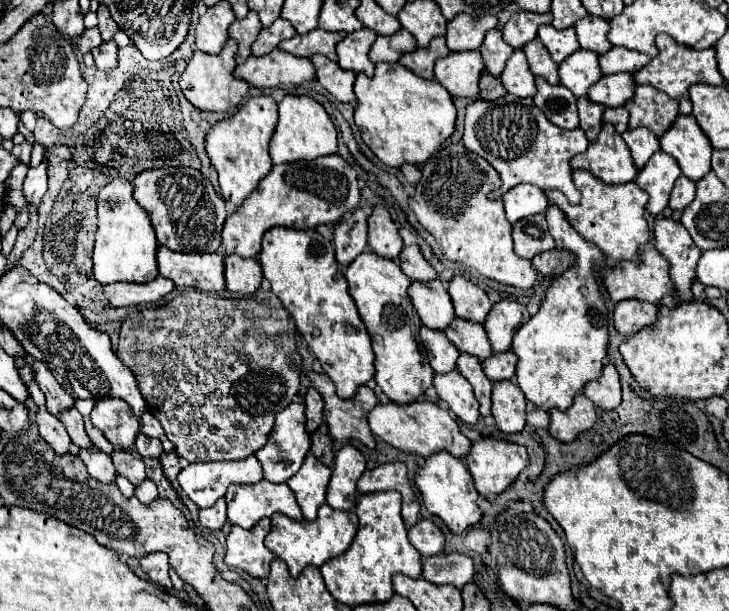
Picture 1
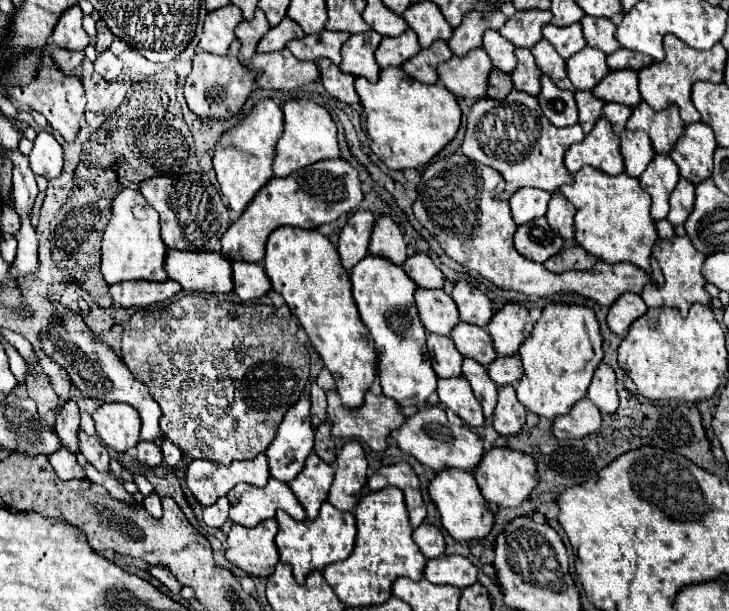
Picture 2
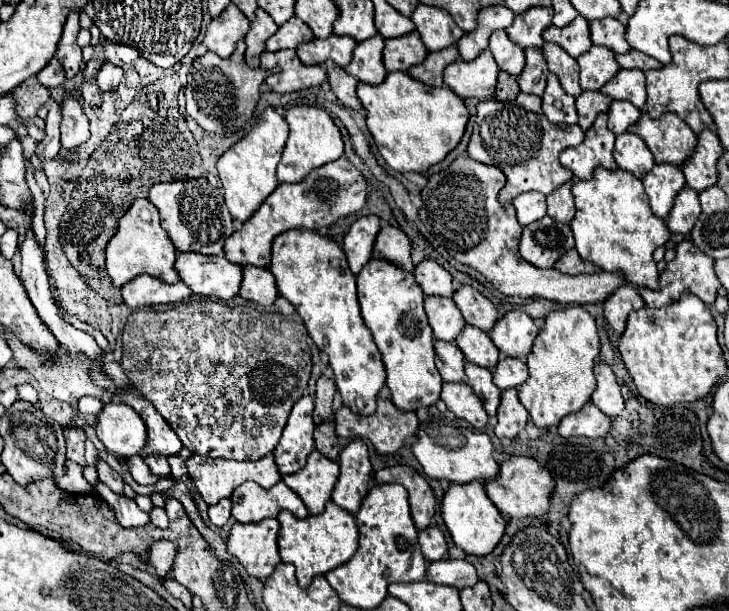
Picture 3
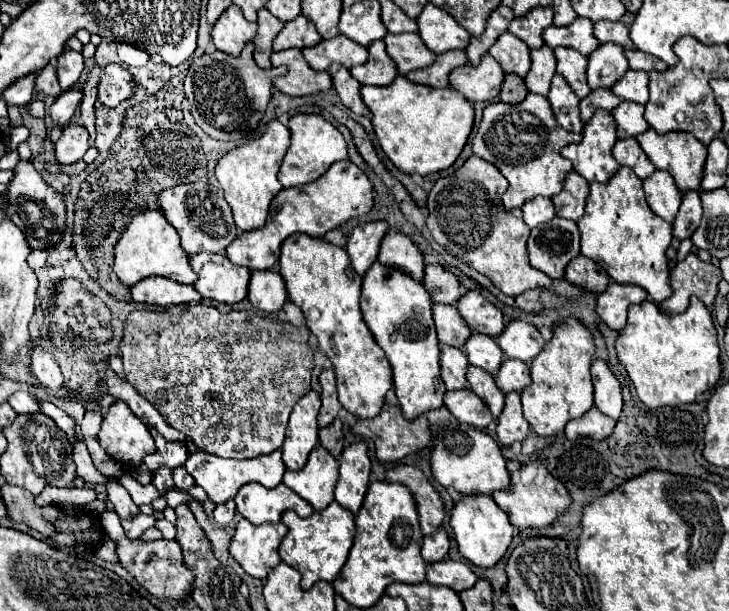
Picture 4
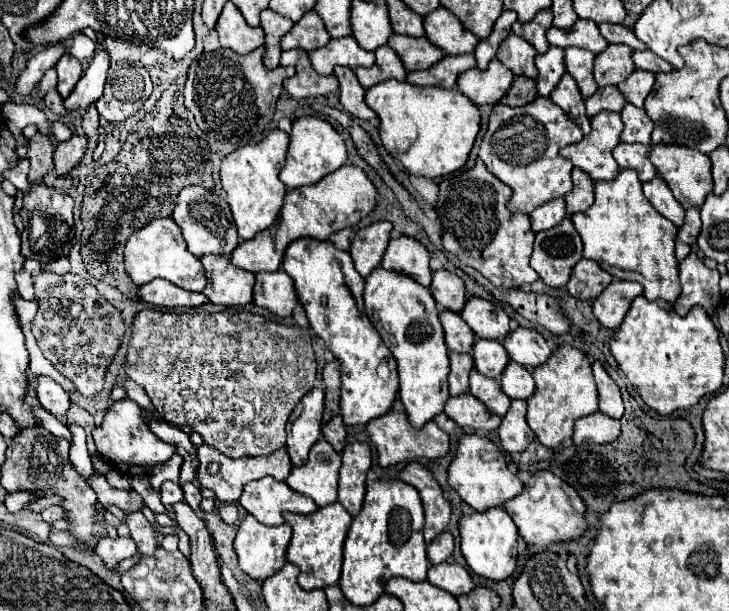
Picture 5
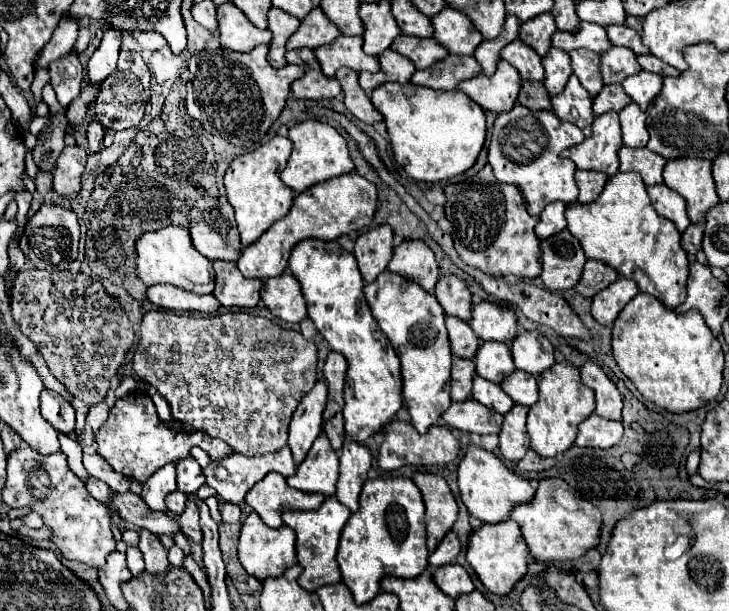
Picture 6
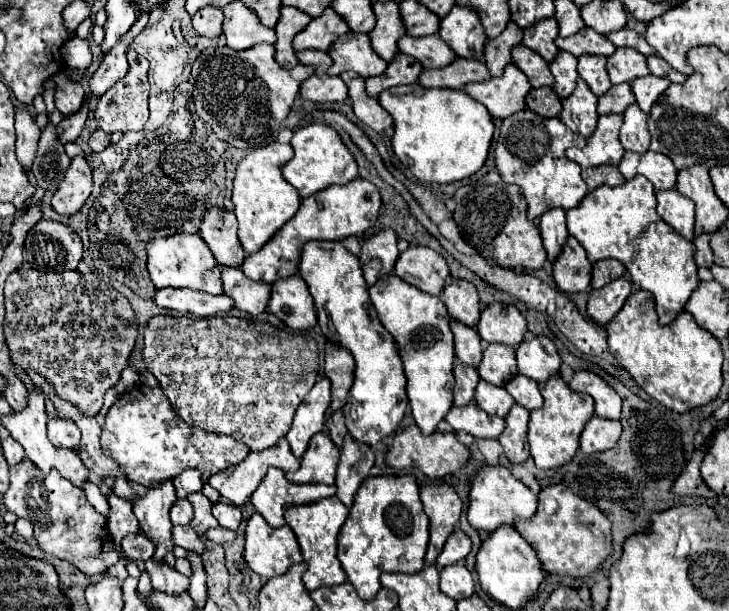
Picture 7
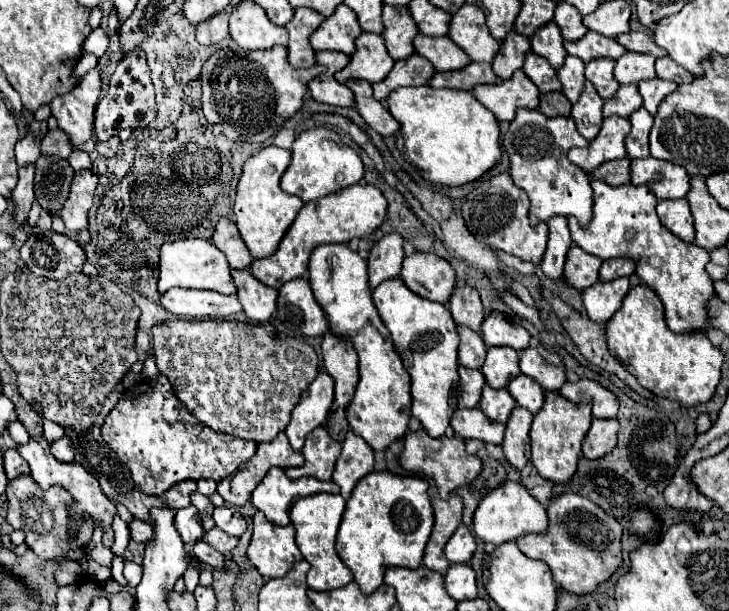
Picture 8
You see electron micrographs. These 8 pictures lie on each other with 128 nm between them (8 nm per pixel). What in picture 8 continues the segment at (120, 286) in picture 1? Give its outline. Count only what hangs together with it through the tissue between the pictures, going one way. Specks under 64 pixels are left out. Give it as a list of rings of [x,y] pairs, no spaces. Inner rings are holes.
[[[172,288],[164,292],[160,296],[160,304],[180,318],[224,318],[242,310],[236,296],[188,288]]]

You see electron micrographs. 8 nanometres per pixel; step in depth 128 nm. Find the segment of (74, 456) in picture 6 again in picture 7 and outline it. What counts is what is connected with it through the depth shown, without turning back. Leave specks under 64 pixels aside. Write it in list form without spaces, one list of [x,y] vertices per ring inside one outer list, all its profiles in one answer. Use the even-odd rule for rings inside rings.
[[[90,482],[90,484],[84,484],[84,492],[86,492],[86,498],[88,498],[88,502],[98,510],[98,512],[102,512],[102,514],[108,514],[108,502],[106,502],[106,498],[100,494],[100,488],[94,484],[94,482]]]

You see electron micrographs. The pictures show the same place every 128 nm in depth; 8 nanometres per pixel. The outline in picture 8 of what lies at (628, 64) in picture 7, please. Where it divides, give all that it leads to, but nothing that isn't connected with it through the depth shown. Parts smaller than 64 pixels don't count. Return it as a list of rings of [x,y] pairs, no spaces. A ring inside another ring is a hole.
[[[626,52],[616,60],[614,76],[620,84],[638,84],[640,80],[656,78],[654,62],[656,62],[654,56],[640,52]]]

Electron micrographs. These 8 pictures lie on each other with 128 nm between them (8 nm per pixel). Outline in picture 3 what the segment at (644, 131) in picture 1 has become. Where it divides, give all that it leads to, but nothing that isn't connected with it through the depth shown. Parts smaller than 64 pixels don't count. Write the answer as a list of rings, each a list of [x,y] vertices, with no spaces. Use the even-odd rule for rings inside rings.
[[[624,132],[616,136],[616,146],[614,146],[614,160],[618,168],[634,174],[636,178],[642,178],[652,166],[654,166],[654,156],[640,140],[640,136],[632,132]]]

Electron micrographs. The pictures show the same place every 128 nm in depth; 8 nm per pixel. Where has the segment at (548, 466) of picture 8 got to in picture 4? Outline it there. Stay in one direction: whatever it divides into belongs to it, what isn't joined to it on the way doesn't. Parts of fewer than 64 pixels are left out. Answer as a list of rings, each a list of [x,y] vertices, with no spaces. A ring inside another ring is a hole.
[[[562,318],[554,326],[554,336],[546,342],[544,352],[540,352],[536,360],[530,360],[532,384],[522,392],[522,408],[524,418],[538,436],[562,432],[568,420],[580,418],[594,406],[594,390],[590,380],[594,352],[594,334],[578,318]]]

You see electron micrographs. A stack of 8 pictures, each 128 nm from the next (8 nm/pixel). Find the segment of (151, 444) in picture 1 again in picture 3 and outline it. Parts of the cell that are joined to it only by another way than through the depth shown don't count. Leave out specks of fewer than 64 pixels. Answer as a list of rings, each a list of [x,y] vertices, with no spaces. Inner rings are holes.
[[[144,456],[144,462],[150,466],[150,470],[158,476],[170,476],[170,466],[166,462],[166,456]]]

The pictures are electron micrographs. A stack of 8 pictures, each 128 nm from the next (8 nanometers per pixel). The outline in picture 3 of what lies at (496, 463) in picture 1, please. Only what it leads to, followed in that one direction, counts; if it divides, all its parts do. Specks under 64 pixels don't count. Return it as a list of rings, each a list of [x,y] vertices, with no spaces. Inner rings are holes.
[[[510,456],[500,462],[500,476],[496,480],[488,480],[484,484],[488,498],[496,504],[496,508],[508,518],[524,518],[524,516],[540,516],[548,510],[548,500],[554,490],[554,480],[546,468],[542,468],[534,458],[526,456]]]

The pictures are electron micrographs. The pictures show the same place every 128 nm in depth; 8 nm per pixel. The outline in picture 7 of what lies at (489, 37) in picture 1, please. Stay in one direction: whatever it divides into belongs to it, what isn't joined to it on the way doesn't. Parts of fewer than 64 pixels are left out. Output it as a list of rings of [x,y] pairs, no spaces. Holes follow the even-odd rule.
[[[522,44],[512,48],[512,62],[528,76],[528,80],[534,88],[554,84],[554,76],[548,68],[548,62],[544,58],[540,58],[536,52],[532,52],[530,48],[524,48]]]

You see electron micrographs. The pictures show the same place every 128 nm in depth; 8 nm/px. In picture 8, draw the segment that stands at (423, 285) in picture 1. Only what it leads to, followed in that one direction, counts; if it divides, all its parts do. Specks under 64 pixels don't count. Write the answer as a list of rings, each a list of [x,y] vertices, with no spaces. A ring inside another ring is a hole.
[[[458,326],[460,348],[458,348],[458,362],[466,368],[482,368],[486,358],[486,344],[478,332],[468,330],[466,326]]]

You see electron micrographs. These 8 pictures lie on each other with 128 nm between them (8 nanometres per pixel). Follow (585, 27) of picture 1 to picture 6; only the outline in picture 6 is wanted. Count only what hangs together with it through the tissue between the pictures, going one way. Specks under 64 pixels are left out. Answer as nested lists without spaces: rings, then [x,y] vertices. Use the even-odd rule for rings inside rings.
[[[612,24],[612,26],[606,26],[606,34],[608,34],[608,40],[614,44],[614,46],[626,46],[630,50],[634,50],[636,54],[648,54],[650,50],[642,44],[640,40],[640,34],[624,24]]]

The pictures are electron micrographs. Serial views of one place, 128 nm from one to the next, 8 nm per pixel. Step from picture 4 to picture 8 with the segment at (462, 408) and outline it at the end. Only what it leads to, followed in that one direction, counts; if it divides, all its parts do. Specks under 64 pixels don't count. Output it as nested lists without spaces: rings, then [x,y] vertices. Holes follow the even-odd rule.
[[[478,408],[472,410],[456,410],[450,426],[454,428],[454,432],[460,438],[476,438],[482,442],[492,442],[492,444],[500,444],[504,438],[504,424],[488,420],[488,416],[484,416],[484,412],[480,412]]]

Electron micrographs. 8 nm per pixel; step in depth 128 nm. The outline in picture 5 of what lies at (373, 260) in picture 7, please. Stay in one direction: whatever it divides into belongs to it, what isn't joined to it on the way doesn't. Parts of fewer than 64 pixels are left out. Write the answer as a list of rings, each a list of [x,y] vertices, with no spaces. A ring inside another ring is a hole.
[[[382,220],[356,232],[350,246],[350,254],[362,278],[366,278],[380,264],[382,254],[390,240],[390,230],[392,230],[392,224]]]

